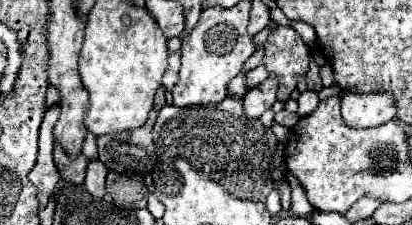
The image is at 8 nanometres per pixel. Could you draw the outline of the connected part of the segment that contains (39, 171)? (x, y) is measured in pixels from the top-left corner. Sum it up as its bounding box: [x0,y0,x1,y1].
[30,105,60,209]

